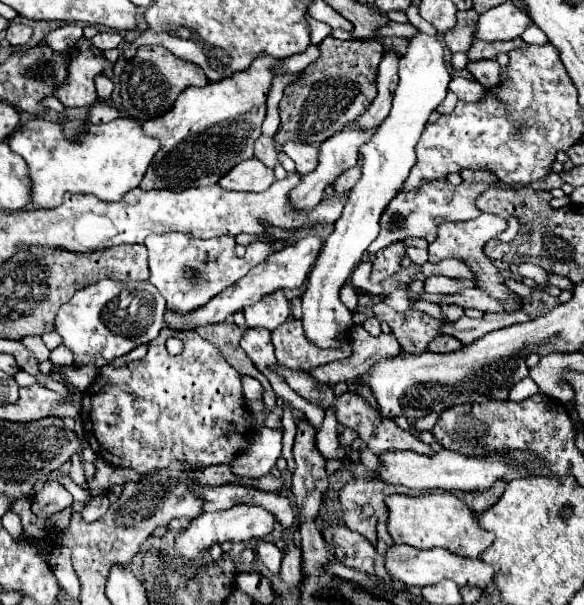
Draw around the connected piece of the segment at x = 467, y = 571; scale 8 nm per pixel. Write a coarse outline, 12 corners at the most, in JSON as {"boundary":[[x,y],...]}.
{"boundary":[[388,547],[394,583],[486,589],[498,567],[438,547]]}

